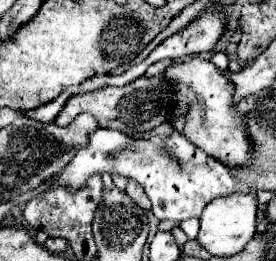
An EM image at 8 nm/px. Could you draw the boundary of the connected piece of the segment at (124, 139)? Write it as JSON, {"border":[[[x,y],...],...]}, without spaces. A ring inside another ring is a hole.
{"border":[[[103,128],[91,132],[89,142],[77,148],[73,160],[65,168],[61,168],[61,172],[53,174],[53,178],[45,180],[43,186],[77,190],[89,180],[89,176],[103,172],[123,174],[125,178],[139,182],[153,202],[151,212],[159,220],[181,222],[187,218],[201,218],[203,208],[213,198],[229,196],[235,192],[235,182],[229,168],[219,160],[207,156],[177,132],[173,132],[173,136],[167,136],[165,140],[161,140],[161,136],[155,136],[153,140],[135,140],[119,130]]]}

